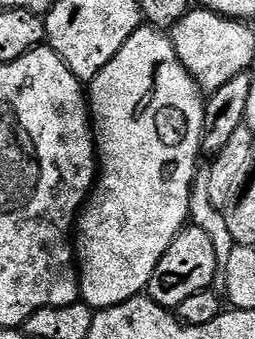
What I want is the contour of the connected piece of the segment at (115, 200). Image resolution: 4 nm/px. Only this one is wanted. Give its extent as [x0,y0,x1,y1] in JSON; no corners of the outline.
[75,26,205,310]

